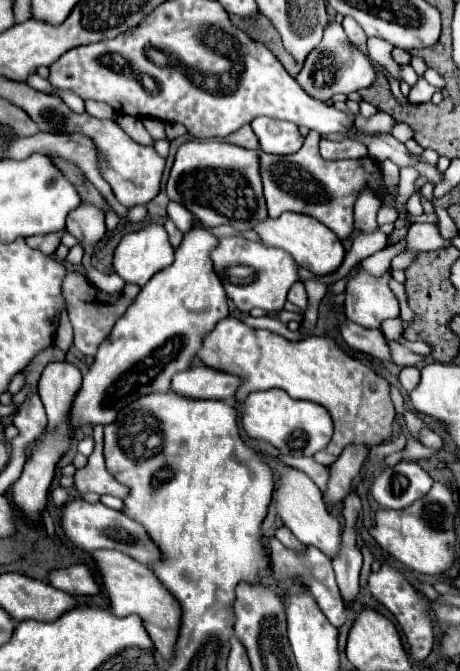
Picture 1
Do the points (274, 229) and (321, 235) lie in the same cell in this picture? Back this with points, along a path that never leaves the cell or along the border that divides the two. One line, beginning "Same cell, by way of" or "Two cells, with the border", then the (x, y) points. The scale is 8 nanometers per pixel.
Same cell, by way of (298, 237)

